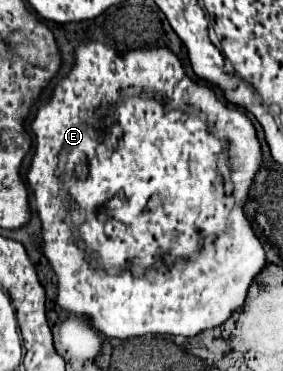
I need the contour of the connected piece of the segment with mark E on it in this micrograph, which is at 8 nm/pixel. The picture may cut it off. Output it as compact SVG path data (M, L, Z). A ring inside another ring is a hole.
M88 40L76 46L74 64L70 72L56 82L50 100L46 100L44 104L40 102L36 118L32 120L30 128L34 132L36 152L32 156L26 178L34 192L34 208L42 222L44 256L48 258L58 278L56 300L54 300L56 306L60 306L66 314L86 318L88 324L100 334L104 334L106 338L118 338L118 340L138 338L146 334L170 334L170 336L192 338L204 330L224 324L234 312L244 310L250 284L266 268L266 250L260 238L254 234L252 222L244 214L244 202L248 202L248 190L254 182L256 170L260 170L262 166L262 148L260 148L260 140L256 136L254 124L244 112L240 112L238 106L232 108L230 104L220 100L208 84L194 82L190 76L186 76L178 56L168 48L138 48L128 52L116 52L112 46L106 46L96 40ZM230 156L236 156L236 166L244 174L232 174ZM66 214L70 216L72 226L64 222ZM134 262L146 262L148 274L144 274L142 278L134 278L130 274L130 268L134 266Z

